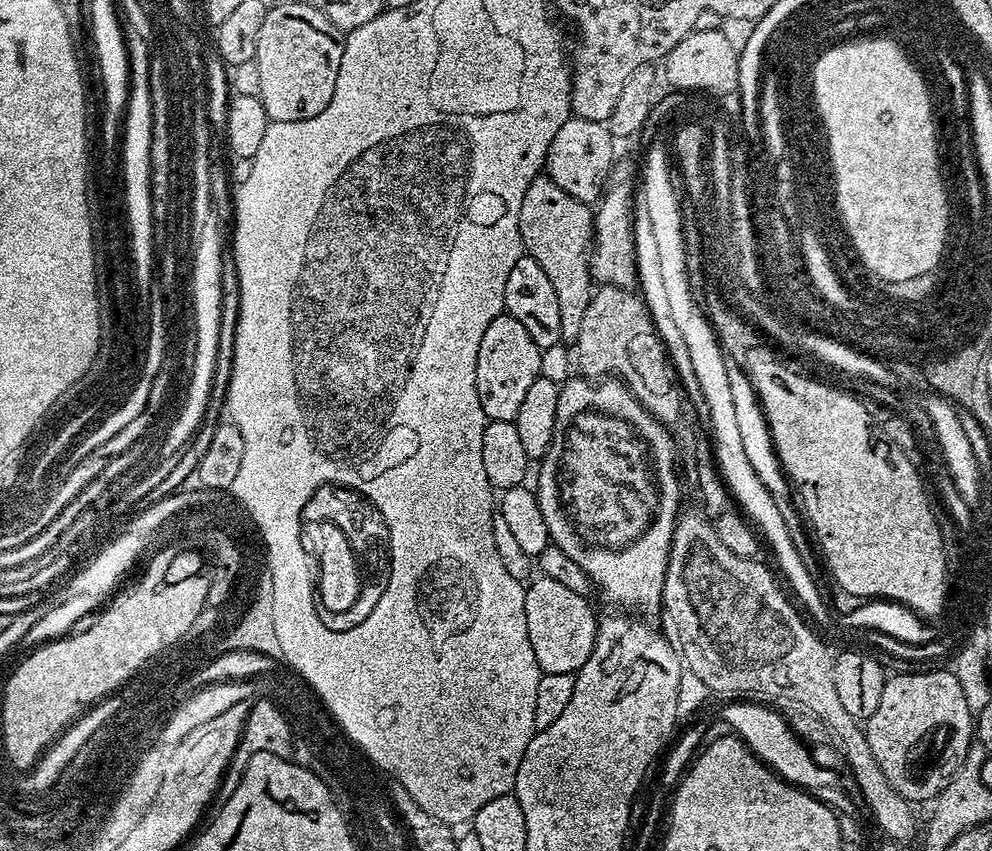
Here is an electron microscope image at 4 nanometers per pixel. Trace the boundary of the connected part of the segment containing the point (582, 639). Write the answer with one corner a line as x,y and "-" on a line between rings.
537,575
525,587
524,597
526,634
530,634
530,646
534,646
534,658
538,658
541,673
579,672
596,645
598,616
592,613
592,608
588,605
589,597
574,594
570,586
562,586
562,582
554,582
554,578
541,575

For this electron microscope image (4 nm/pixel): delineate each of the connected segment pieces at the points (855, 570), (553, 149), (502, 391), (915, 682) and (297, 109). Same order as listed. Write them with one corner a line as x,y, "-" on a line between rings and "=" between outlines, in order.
752,352
752,375
748,378
772,430
776,454
798,493
803,515
822,556
824,551
823,559
831,579
850,594
867,598
875,594
910,608
932,610
940,597
945,571
942,562
938,562
938,537
935,526
930,526
928,498
916,473
917,465
908,460
898,446
891,444
877,425
876,428
872,425
868,404
863,399
855,400
848,392
839,392
808,376
788,372
778,356
774,352
=
573,115
554,134
554,142
548,147
548,157
544,160
546,174
566,194
585,202
599,201
604,194
604,187
618,153
614,145
614,137
607,123
599,120
583,120
=
501,314
494,318
494,322
484,325
484,333
476,346
476,389
478,402
482,402
482,410
488,420
515,421
518,406
522,406
530,386
534,386
534,382
542,374
540,356
542,356
542,349
534,342
534,338
530,338
530,334
526,334
518,318
=
911,670
892,674
882,686
882,698
878,701
878,710
870,714
866,722
866,731
870,750
882,766
882,774
902,794
905,800
931,801
954,778
955,772
963,766
967,750
974,743
974,714
966,706
966,694
962,694
962,685
950,670
944,672
917,672
=
307,2
272,4
262,30
258,30
256,65
262,90
259,97
269,121
298,122
314,118
326,110
334,98
338,66
342,66
345,33
333,26
330,18

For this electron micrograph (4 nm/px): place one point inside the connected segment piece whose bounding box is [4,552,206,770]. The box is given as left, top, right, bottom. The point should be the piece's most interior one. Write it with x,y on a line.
55,684

